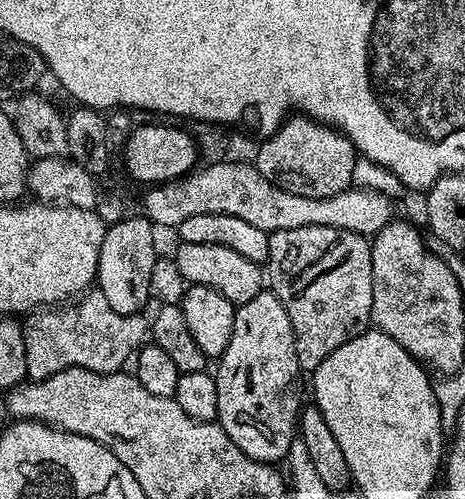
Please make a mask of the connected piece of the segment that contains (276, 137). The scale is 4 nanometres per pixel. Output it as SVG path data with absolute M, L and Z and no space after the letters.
M292 114L261 144L264 145L257 150L254 159L258 174L290 194L302 194L302 198L330 198L353 187L354 162L358 153L350 138L339 128L322 124L310 116Z

